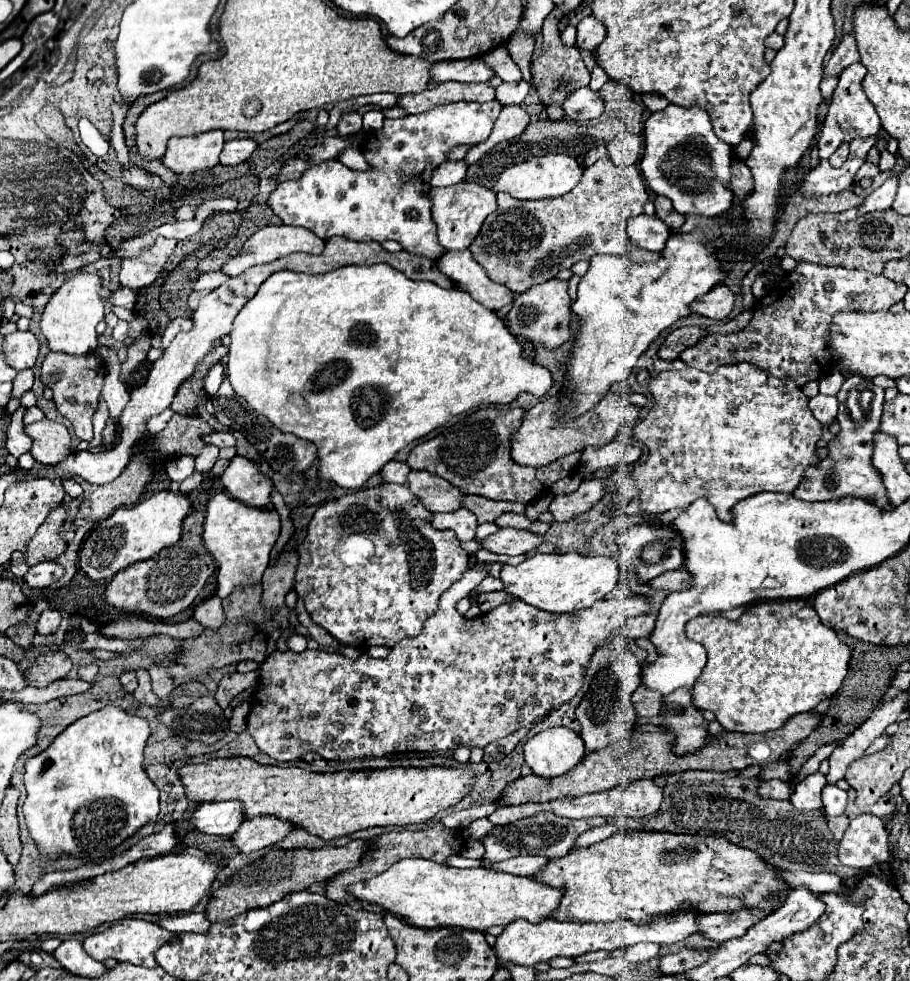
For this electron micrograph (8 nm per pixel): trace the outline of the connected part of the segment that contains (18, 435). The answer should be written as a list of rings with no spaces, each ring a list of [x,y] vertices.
[[[20,407],[14,415],[12,415],[12,423],[8,427],[8,441],[6,441],[6,447],[8,447],[8,453],[14,455],[16,459],[24,453],[30,451],[30,437],[24,433],[24,423],[22,423],[22,415],[24,415],[24,409]]]

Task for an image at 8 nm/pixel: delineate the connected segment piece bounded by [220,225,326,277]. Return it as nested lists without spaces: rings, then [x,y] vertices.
[[[278,225],[278,227],[262,227],[260,231],[256,231],[240,249],[240,253],[230,259],[226,265],[222,265],[222,273],[228,277],[236,277],[240,273],[244,273],[246,269],[254,267],[254,265],[262,265],[262,263],[270,263],[276,261],[284,255],[296,253],[296,251],[304,251],[304,253],[312,253],[312,255],[320,255],[324,251],[324,241],[320,237],[316,237],[312,231],[304,229],[304,227],[288,227],[288,225]]]

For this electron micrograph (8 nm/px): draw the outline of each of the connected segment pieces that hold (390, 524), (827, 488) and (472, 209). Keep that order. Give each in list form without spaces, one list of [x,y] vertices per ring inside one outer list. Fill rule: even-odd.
[[[378,485],[374,489],[360,489],[360,491],[352,493],[352,495],[344,495],[340,499],[336,499],[336,501],[330,501],[330,503],[322,505],[316,511],[316,515],[312,517],[310,525],[308,525],[308,535],[306,535],[304,543],[298,547],[300,561],[298,561],[298,567],[296,567],[296,581],[294,581],[294,591],[304,599],[306,609],[308,609],[312,621],[318,623],[320,627],[324,627],[342,645],[352,645],[352,647],[356,647],[360,651],[366,651],[372,645],[392,647],[392,645],[396,645],[404,637],[416,637],[422,631],[424,621],[436,613],[440,595],[454,581],[458,581],[462,577],[462,573],[468,569],[466,551],[460,547],[460,541],[456,539],[456,535],[452,531],[436,531],[436,529],[432,529],[430,519],[432,519],[432,513],[428,509],[424,509],[420,505],[420,501],[416,501],[416,497],[412,497],[412,493],[408,491],[406,485]],[[324,513],[328,513],[328,515],[336,513],[338,517],[334,521],[322,521]]]
[[[848,377],[844,381],[842,391],[838,393],[838,399],[840,399],[838,423],[842,425],[842,431],[838,433],[838,437],[834,441],[828,443],[830,455],[826,459],[822,459],[816,469],[808,469],[808,477],[804,477],[804,483],[800,483],[796,487],[796,491],[792,493],[796,499],[802,499],[802,501],[830,501],[830,499],[840,499],[844,495],[854,495],[854,497],[864,497],[866,501],[876,503],[882,509],[890,509],[888,499],[886,499],[884,481],[882,481],[880,473],[872,467],[872,433],[880,427],[882,405],[884,405],[884,389],[876,387],[870,381],[864,383],[872,391],[872,401],[870,401],[870,409],[866,411],[864,423],[856,425],[850,417],[848,407],[846,407],[846,399],[848,399],[848,393],[852,389],[860,389],[860,383],[864,383],[864,379],[860,379],[860,377]]]
[[[460,183],[454,187],[444,187],[444,189],[432,189],[430,191],[432,199],[432,221],[438,227],[438,241],[444,249],[468,249],[470,241],[474,241],[476,233],[480,231],[480,225],[484,219],[496,211],[496,197],[494,191],[478,185],[478,183]]]

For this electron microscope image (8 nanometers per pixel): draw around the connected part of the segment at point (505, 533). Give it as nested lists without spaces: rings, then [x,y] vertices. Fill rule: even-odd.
[[[498,529],[494,535],[480,541],[482,549],[496,555],[522,555],[534,551],[542,543],[542,535],[522,529]]]

